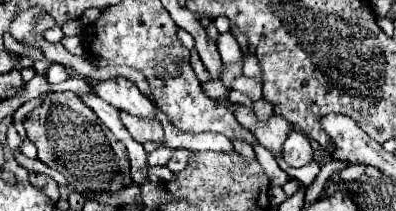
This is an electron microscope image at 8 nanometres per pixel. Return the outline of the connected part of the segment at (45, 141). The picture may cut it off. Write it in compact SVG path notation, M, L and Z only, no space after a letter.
M50 91L42 105L38 105L32 113L22 119L28 139L38 149L38 159L48 167L58 169L64 177L68 177L70 187L82 187L78 179L90 179L86 187L94 193L116 193L128 187L130 181L130 165L128 151L124 143L120 143L108 127L100 123L100 119L76 97L72 91Z

